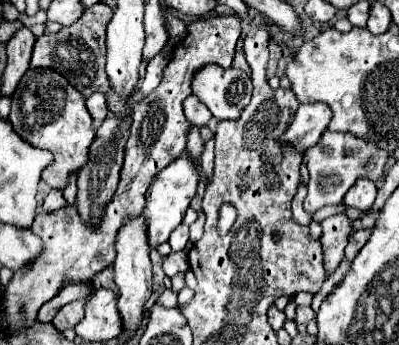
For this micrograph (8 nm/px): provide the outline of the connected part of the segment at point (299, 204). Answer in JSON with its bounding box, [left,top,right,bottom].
[292,185,312,225]

